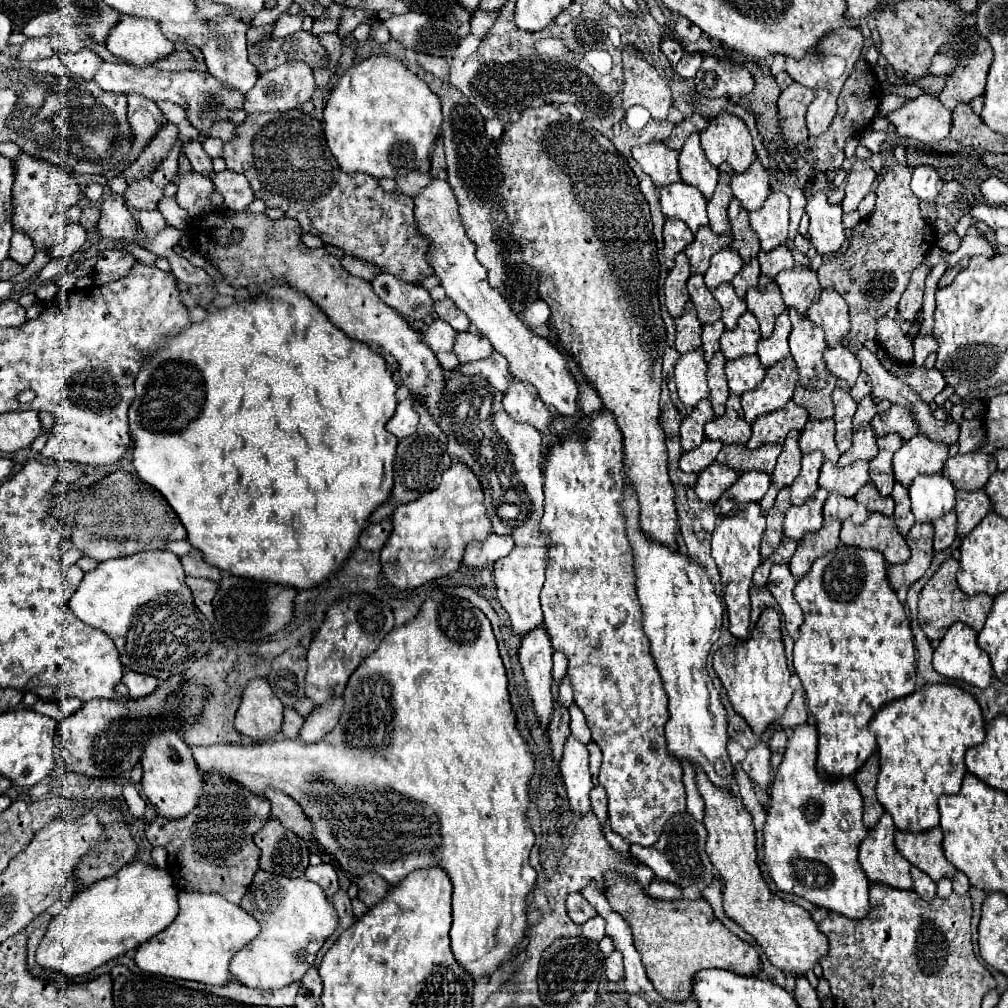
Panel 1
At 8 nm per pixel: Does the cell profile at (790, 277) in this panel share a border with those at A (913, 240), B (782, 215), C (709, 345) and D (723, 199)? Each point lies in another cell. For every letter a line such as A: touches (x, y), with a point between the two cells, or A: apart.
A: touches (818, 280)
B: apart
C: apart
D: apart

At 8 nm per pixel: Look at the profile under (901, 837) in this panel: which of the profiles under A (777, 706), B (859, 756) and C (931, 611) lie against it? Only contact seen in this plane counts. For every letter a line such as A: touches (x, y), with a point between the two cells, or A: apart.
A: apart
B: apart
C: apart

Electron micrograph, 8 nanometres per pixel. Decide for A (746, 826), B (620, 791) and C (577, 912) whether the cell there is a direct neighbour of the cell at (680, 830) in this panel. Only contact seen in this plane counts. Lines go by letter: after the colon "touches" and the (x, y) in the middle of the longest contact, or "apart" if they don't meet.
A: touches (705, 847)
B: touches (661, 833)
C: apart

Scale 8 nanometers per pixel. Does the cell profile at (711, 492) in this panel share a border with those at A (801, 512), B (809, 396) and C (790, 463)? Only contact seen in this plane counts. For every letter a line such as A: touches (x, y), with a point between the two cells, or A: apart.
A: apart
B: apart
C: apart

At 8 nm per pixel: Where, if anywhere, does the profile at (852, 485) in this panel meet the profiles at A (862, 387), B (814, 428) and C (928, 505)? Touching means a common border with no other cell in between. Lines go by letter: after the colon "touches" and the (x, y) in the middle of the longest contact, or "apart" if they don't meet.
A: apart
B: touches (830, 460)
C: apart

